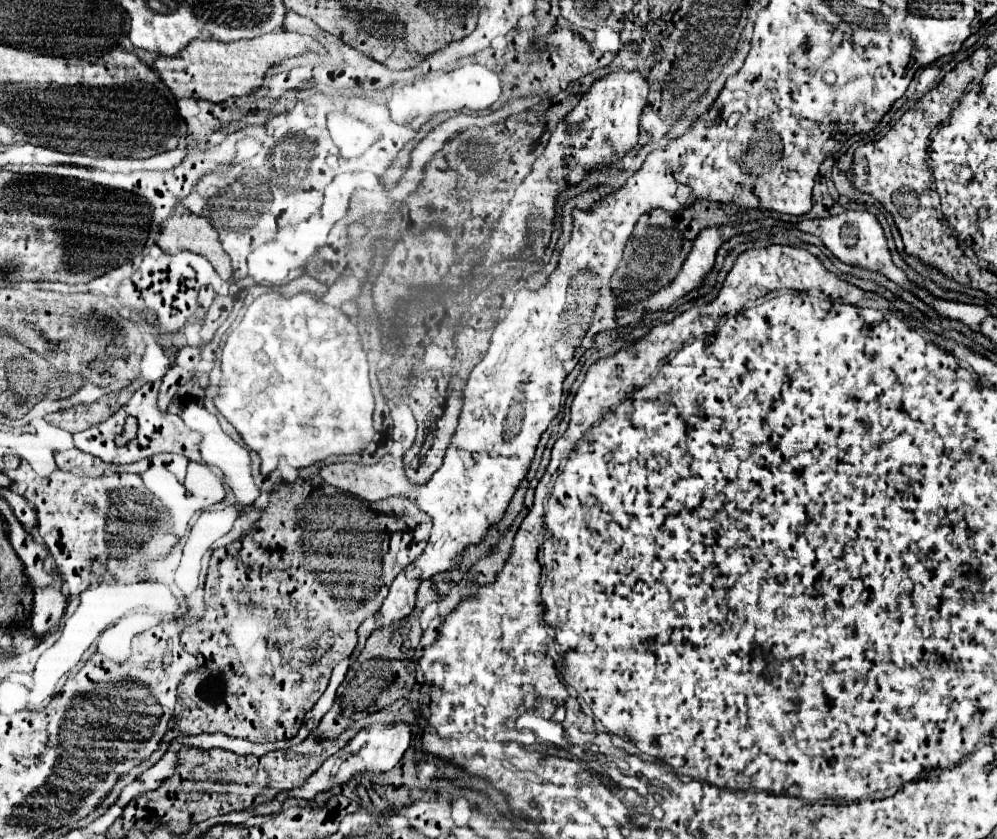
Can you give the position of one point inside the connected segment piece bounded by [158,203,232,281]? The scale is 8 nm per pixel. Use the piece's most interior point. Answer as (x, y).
(183, 231)

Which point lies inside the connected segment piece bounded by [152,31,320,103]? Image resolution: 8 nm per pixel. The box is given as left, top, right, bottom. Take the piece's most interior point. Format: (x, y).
(214, 71)

